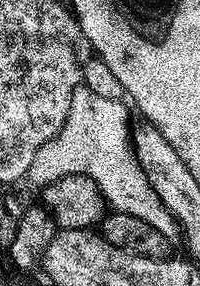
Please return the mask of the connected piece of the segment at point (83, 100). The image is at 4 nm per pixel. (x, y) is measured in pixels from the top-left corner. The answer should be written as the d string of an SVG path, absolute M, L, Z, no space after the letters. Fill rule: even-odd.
M83 85L76 87L67 109L67 121L63 121L57 136L47 141L39 153L35 153L35 161L31 161L27 176L28 182L33 182L37 189L43 189L68 175L91 177L112 210L139 217L139 221L147 221L147 225L151 225L151 229L155 229L166 241L173 241L179 235L177 222L159 201L147 177L141 172L139 161L133 156L128 110L130 108L120 99L110 101L108 97L91 93L91 89Z

